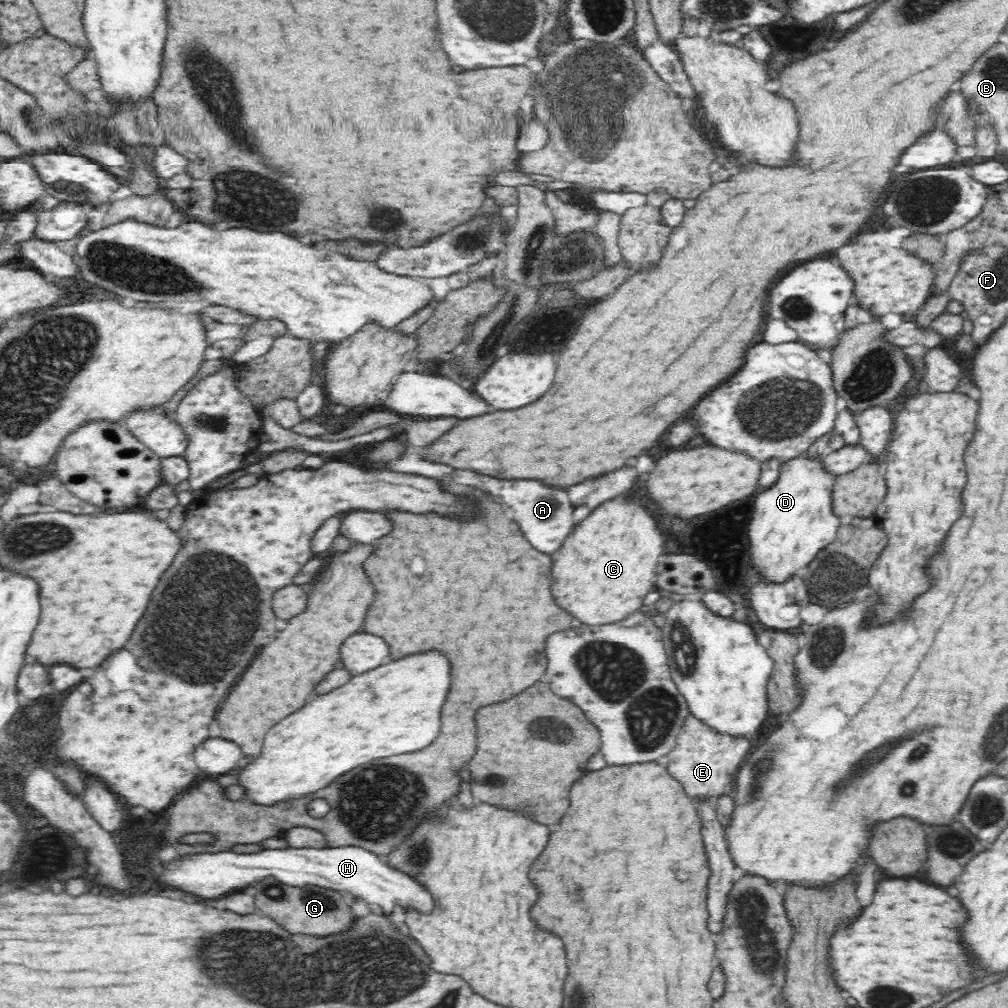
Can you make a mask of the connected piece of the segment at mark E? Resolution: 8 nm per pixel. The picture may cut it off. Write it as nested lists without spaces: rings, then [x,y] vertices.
[[[688,715],[676,736],[676,746],[668,754],[667,770],[684,787],[684,790],[696,800],[696,795],[708,795],[714,800],[718,795],[732,792],[728,784],[734,785],[736,770],[743,762],[744,754],[750,748],[746,736],[733,736],[732,733],[720,733],[694,715]]]

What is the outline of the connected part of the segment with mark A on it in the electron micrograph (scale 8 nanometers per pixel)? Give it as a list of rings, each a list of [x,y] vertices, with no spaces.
[[[474,472],[474,478],[482,482],[486,492],[494,496],[498,502],[508,506],[512,510],[512,518],[518,522],[520,530],[528,538],[528,542],[542,550],[542,552],[554,552],[556,548],[564,542],[564,538],[571,532],[574,526],[572,520],[572,502],[568,498],[566,490],[546,486],[542,480],[502,480],[502,478],[492,478]]]

